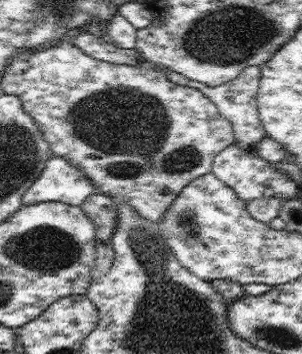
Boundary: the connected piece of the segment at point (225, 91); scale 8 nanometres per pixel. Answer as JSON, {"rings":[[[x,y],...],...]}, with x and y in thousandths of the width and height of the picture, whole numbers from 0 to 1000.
{"rings":[[[530,184],[526,195],[546,206],[556,226],[589,240],[649,249],[692,282],[702,282],[702,291],[722,305],[722,319],[728,319],[745,339],[755,339],[758,350],[768,350],[768,362],[778,373],[778,401],[795,421],[828,421],[848,412],[861,395],[868,395],[868,387],[881,381],[851,311],[851,260],[858,254],[858,226],[864,218],[864,192],[858,186],[805,192],[805,201],[795,203],[772,229],[755,229],[755,234],[709,249],[649,234],[646,226],[629,226],[593,203],[573,201],[566,192]]]}

